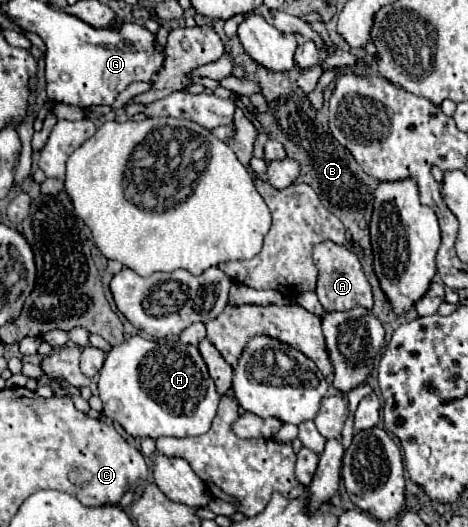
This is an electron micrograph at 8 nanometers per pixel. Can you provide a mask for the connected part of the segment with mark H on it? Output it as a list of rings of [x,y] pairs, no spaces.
[[[131,336],[127,342],[119,344],[119,346],[113,346],[111,352],[107,354],[105,358],[105,364],[99,372],[99,398],[103,400],[103,414],[115,422],[119,422],[123,426],[123,430],[133,436],[133,438],[161,438],[161,436],[175,436],[175,438],[189,438],[189,436],[199,436],[199,434],[205,434],[209,428],[211,428],[211,422],[217,414],[217,404],[219,404],[219,394],[215,390],[215,384],[207,372],[207,366],[197,350],[197,346],[189,346],[189,344],[183,344],[179,340],[175,342],[167,342],[167,340],[147,340],[147,338],[141,338],[141,336]]]

